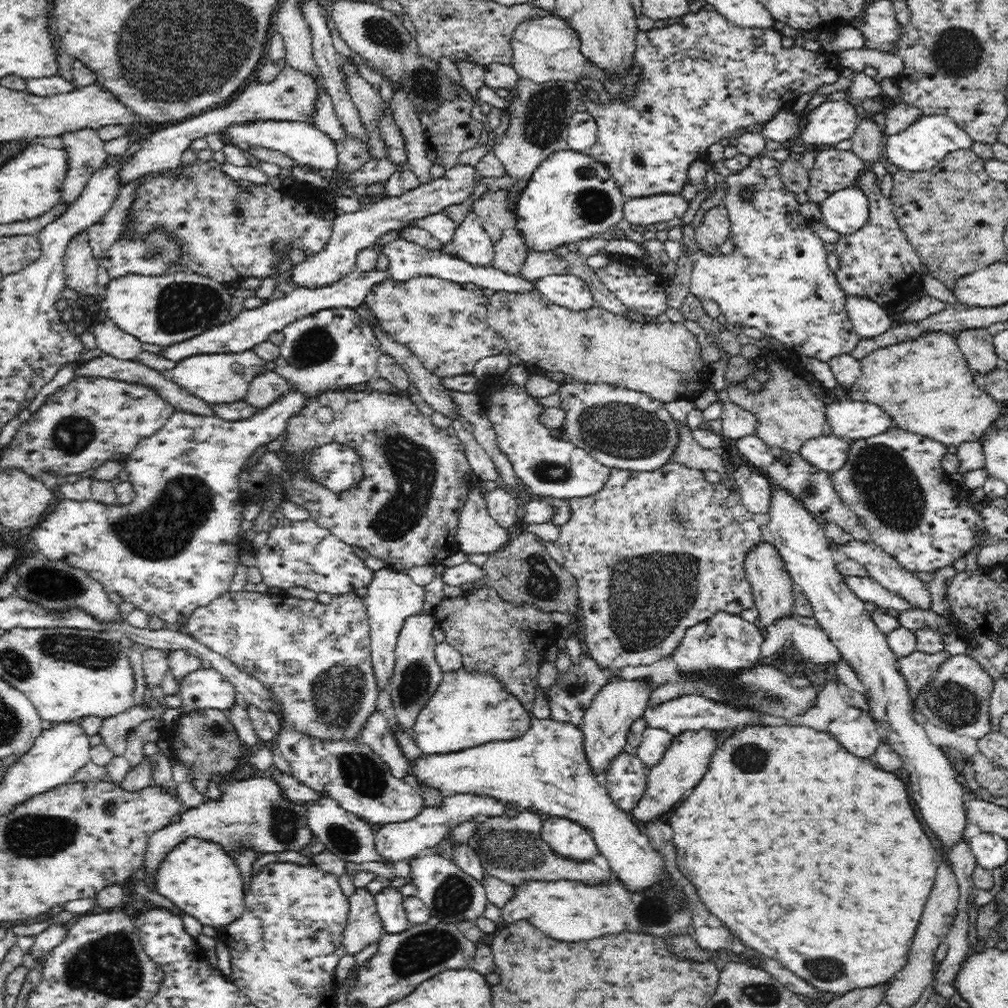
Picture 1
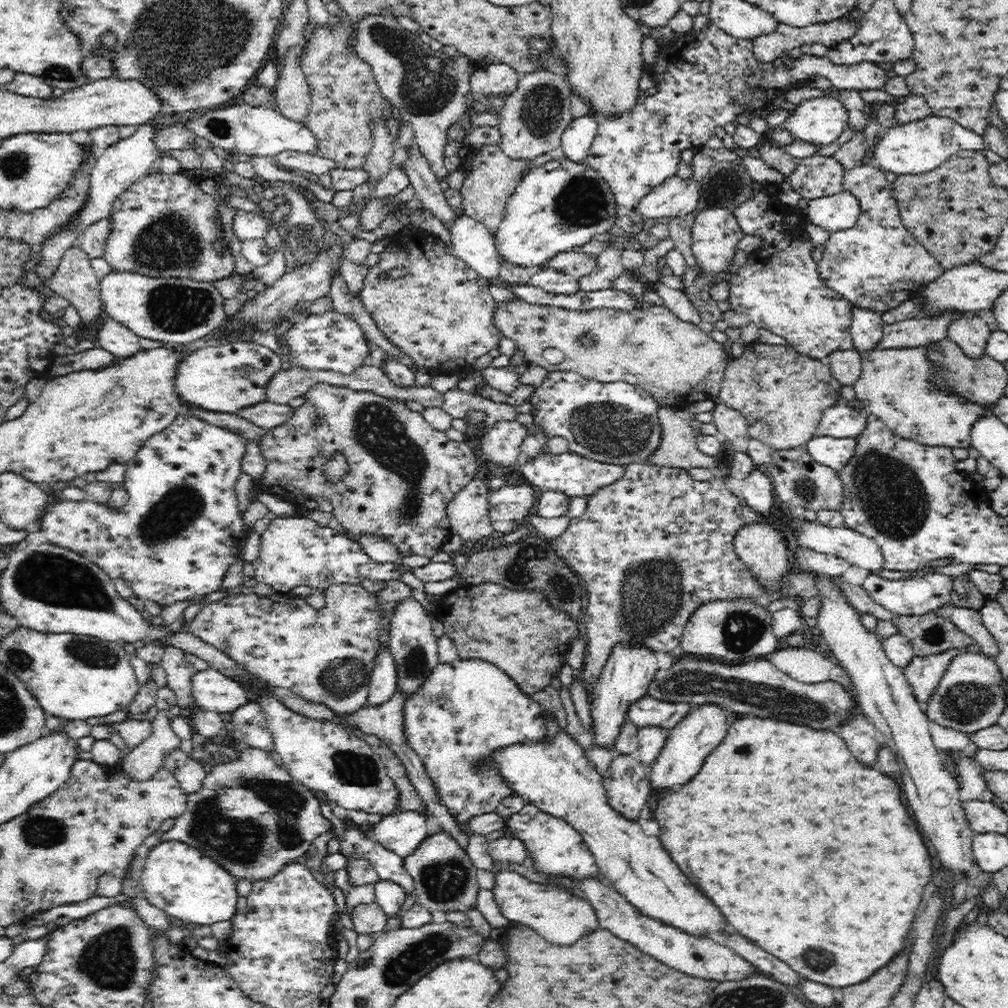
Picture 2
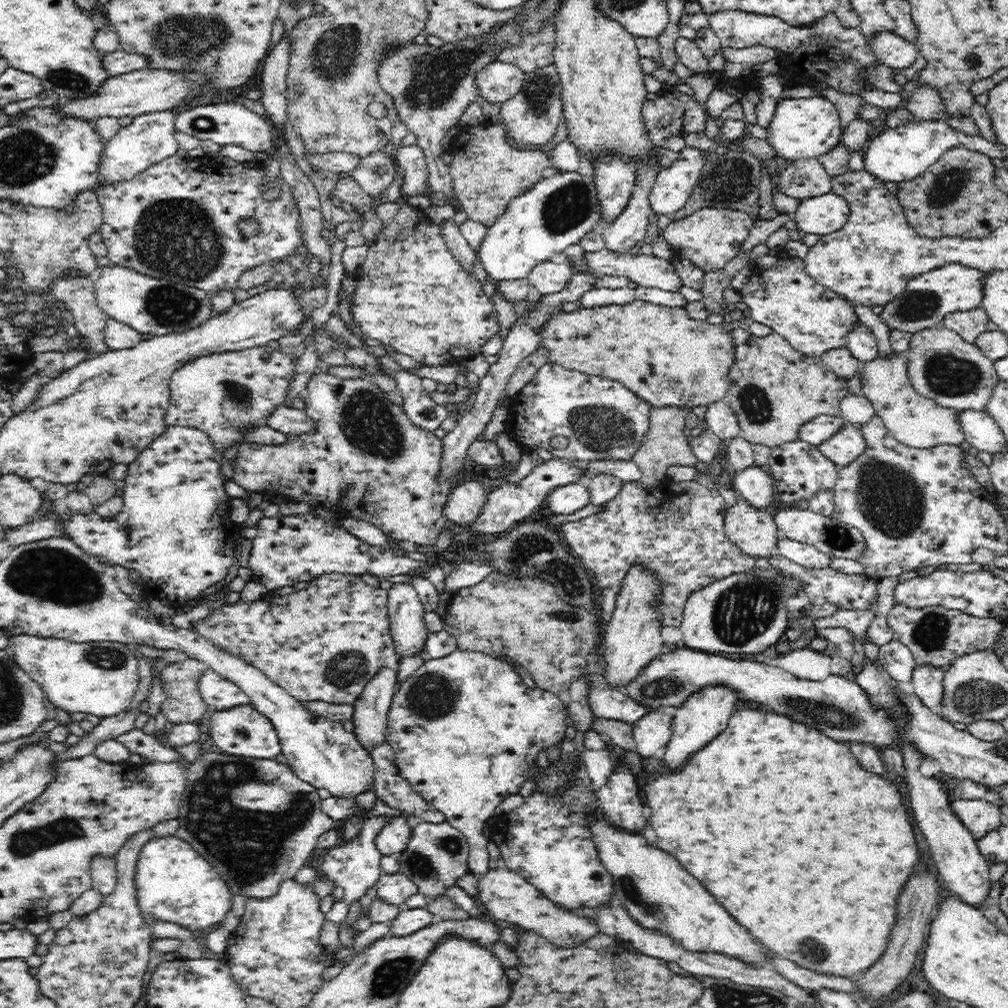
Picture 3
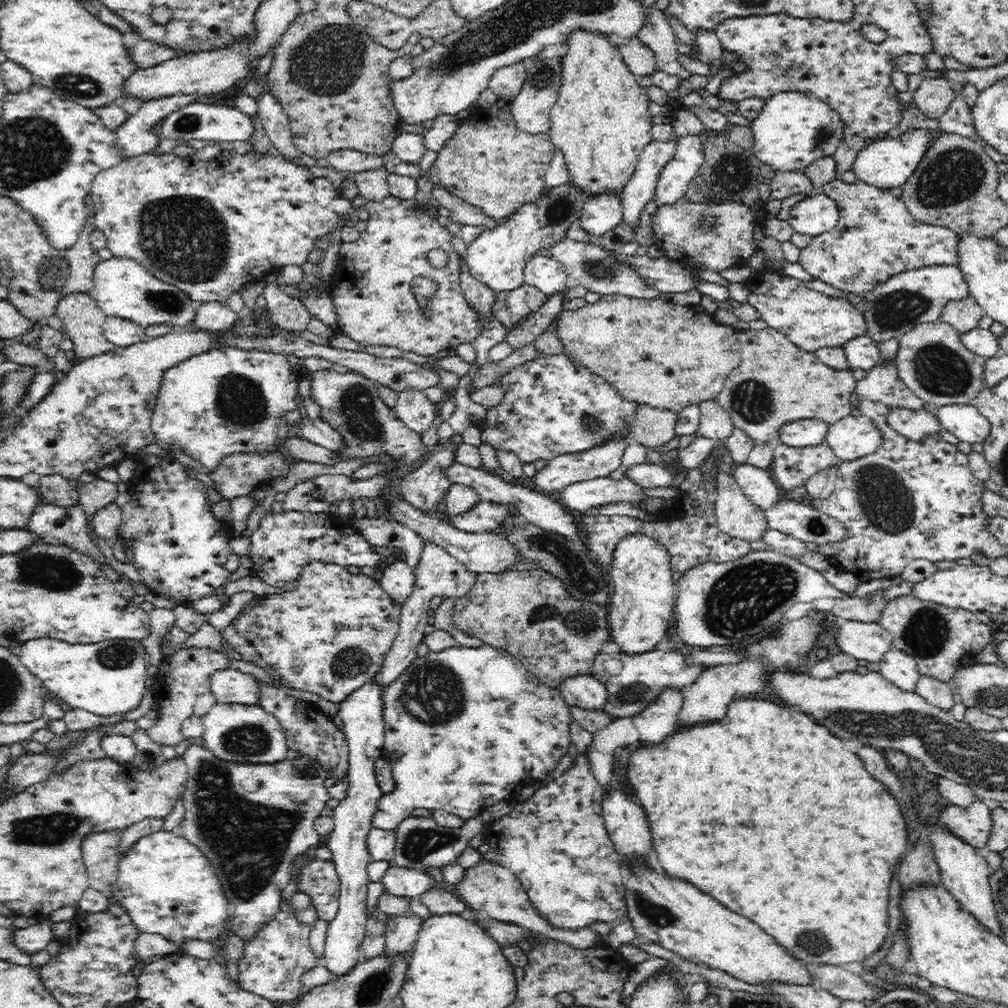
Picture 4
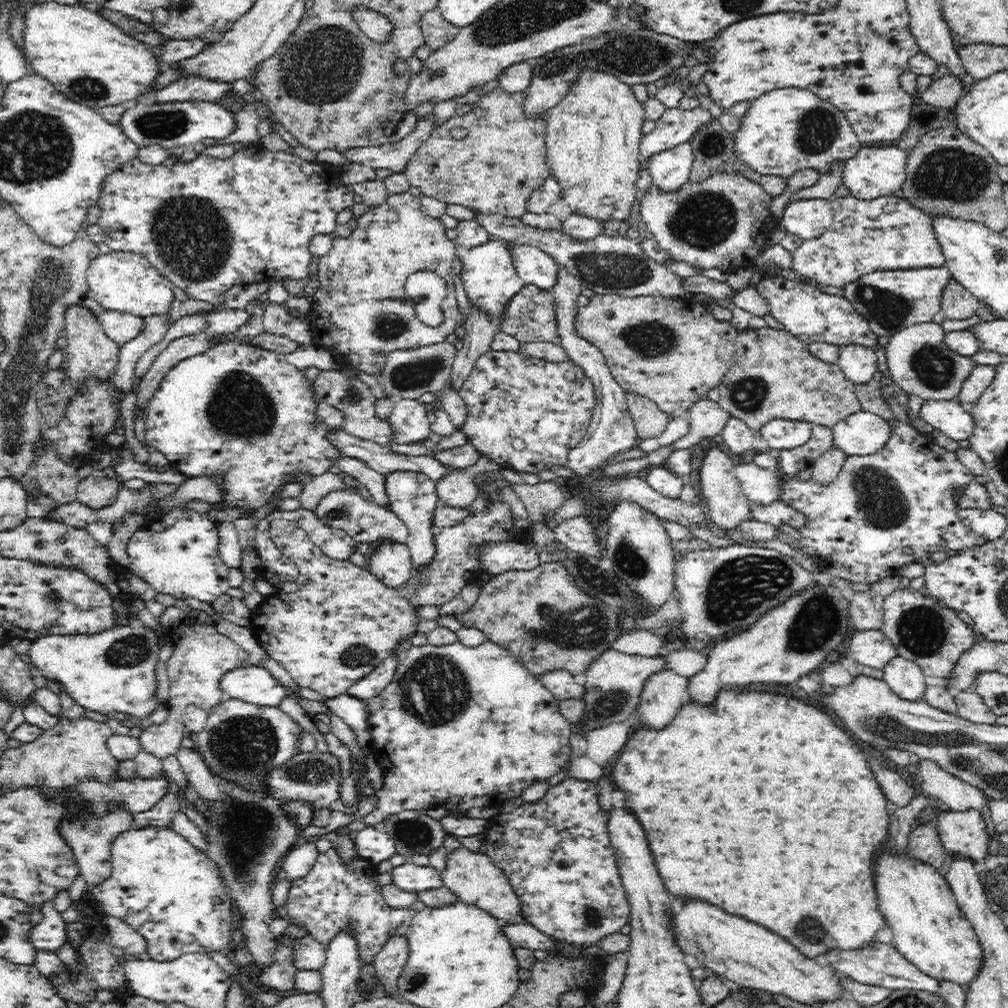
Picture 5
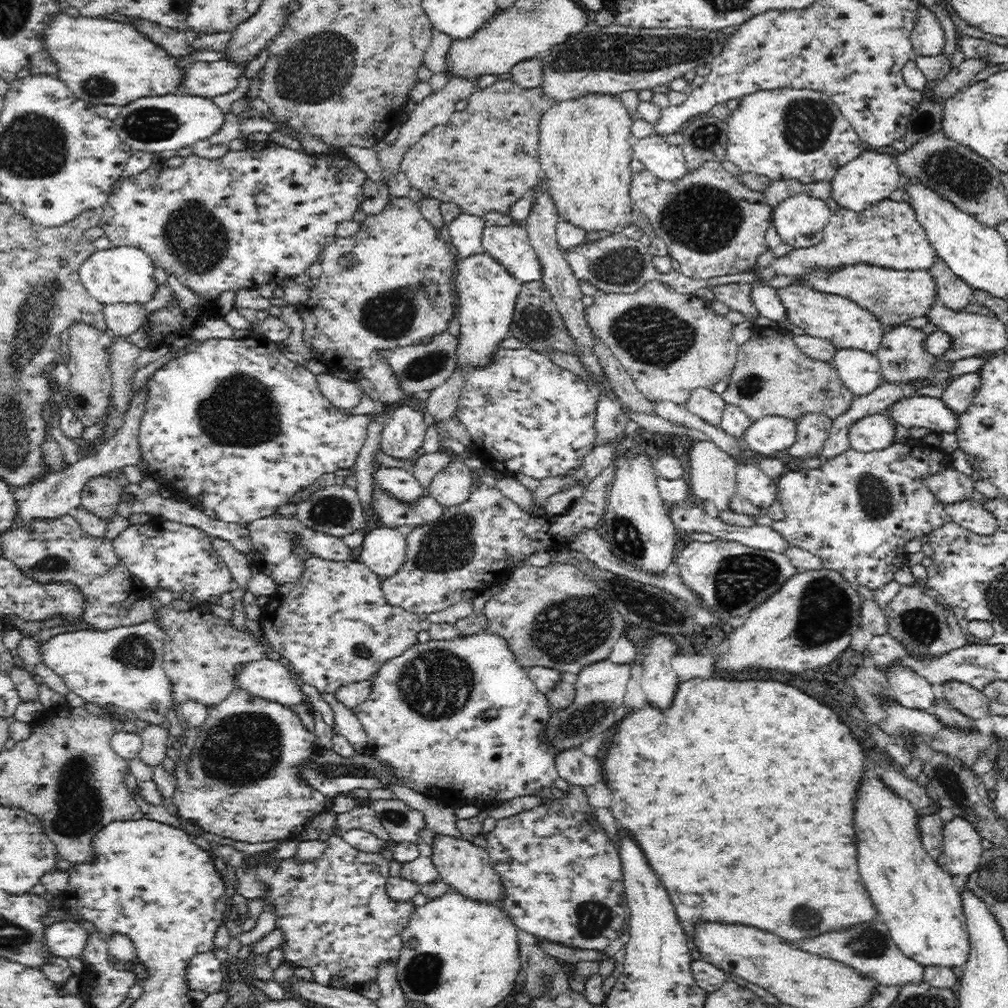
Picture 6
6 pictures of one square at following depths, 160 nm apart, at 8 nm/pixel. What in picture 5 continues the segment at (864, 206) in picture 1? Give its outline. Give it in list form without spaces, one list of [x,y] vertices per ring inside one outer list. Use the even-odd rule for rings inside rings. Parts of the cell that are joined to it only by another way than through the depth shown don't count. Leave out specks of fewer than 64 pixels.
[[[794,198],[788,202],[778,221],[788,234],[804,241],[820,238],[833,221],[831,200]]]

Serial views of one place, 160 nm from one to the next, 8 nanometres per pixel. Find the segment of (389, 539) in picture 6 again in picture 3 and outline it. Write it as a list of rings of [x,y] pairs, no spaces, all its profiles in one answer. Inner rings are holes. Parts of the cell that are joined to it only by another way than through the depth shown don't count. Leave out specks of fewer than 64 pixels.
[[[390,583],[390,586],[386,594],[393,637],[397,654],[406,657],[418,647],[424,647],[428,632],[422,616],[426,610],[412,583]]]

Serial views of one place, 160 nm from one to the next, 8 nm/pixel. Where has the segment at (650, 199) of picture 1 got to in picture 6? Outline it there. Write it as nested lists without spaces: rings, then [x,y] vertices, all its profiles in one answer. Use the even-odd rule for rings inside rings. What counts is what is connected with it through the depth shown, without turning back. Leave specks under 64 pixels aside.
[[[655,130],[632,146],[632,154],[642,162],[643,168],[658,178],[674,180],[688,170],[682,152],[681,131],[660,134]]]

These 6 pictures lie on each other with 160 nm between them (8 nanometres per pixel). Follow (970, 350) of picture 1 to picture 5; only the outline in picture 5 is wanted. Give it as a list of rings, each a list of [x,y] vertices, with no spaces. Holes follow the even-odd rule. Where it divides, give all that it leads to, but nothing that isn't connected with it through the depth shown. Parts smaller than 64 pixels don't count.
[[[953,277],[946,282],[941,297],[941,310],[948,319],[968,319],[976,314],[980,303],[978,297],[963,288]]]

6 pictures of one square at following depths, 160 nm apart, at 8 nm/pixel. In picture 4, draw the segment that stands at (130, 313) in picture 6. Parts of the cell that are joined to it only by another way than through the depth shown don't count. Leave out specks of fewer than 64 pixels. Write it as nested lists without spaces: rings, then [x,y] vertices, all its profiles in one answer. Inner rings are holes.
[[[108,316],[104,322],[104,337],[116,347],[128,348],[147,340],[144,327],[126,318]]]

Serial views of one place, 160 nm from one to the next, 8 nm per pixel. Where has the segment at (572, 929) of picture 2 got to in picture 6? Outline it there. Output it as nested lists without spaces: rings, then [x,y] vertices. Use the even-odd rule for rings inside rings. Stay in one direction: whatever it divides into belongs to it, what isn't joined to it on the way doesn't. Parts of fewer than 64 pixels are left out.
[[[434,832],[434,840],[430,848],[430,854],[439,879],[450,884],[456,889],[456,892],[464,894],[470,898],[478,900],[489,900],[500,904],[503,895],[500,877],[491,865],[489,852],[480,846],[474,844],[471,840],[456,838],[456,836],[447,836],[443,832]]]

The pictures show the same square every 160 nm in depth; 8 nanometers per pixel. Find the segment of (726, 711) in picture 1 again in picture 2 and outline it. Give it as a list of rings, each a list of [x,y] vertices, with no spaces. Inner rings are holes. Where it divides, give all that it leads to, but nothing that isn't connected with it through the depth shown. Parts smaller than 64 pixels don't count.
[[[644,695],[626,706],[624,718],[633,722],[638,728],[661,726],[670,729],[691,707],[691,705],[682,703],[672,704],[658,701]]]

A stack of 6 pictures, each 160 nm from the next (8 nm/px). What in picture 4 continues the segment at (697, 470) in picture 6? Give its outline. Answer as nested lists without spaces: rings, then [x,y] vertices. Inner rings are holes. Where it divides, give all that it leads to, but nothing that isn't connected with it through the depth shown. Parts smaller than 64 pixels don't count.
[[[725,465],[716,472],[716,499],[713,514],[724,533],[745,541],[759,540],[766,530],[763,509],[752,504]]]

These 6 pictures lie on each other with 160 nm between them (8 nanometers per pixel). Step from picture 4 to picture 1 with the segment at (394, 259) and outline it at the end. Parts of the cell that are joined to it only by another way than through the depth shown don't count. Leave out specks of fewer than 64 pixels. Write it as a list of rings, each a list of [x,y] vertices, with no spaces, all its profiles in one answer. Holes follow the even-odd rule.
[[[430,275],[406,281],[383,276],[364,300],[364,308],[374,312],[384,330],[441,378],[472,373],[476,362],[506,348],[505,340],[488,324],[488,306],[490,298],[476,284],[458,284]]]

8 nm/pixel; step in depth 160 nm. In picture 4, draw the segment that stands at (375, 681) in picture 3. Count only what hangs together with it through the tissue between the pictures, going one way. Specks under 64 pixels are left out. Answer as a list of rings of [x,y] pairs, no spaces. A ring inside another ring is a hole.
[[[362,685],[336,704],[337,715],[344,723],[344,737],[348,747],[349,788],[346,798],[339,801],[334,809],[334,829],[324,844],[331,850],[341,885],[339,909],[336,918],[327,928],[322,965],[334,978],[352,972],[362,961],[361,944],[367,931],[367,885],[370,877],[368,864],[370,853],[366,846],[366,834],[373,828],[371,821],[375,814],[382,790],[378,785],[375,761],[383,758],[384,719],[380,696],[383,688],[376,685]]]

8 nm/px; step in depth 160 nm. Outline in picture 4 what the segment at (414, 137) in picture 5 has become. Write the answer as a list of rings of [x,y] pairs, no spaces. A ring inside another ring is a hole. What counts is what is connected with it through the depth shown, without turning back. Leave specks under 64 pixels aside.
[[[353,148],[336,149],[326,156],[329,165],[338,171],[346,173],[361,173],[384,168],[384,155],[368,154]]]

